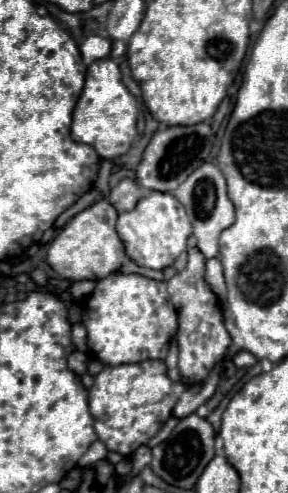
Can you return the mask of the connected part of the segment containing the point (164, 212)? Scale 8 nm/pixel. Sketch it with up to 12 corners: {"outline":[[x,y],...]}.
{"outline":[[152,191],[118,215],[136,265],[162,271],[192,235],[174,195]]}

